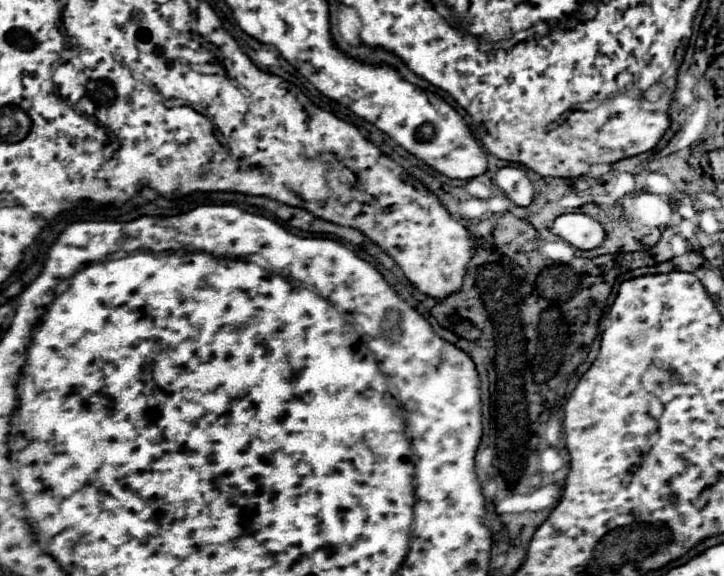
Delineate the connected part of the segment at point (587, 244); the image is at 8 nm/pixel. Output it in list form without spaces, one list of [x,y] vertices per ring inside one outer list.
[[[584,213],[560,215],[554,221],[552,231],[576,249],[594,249],[594,247],[600,247],[604,241],[602,225]]]

